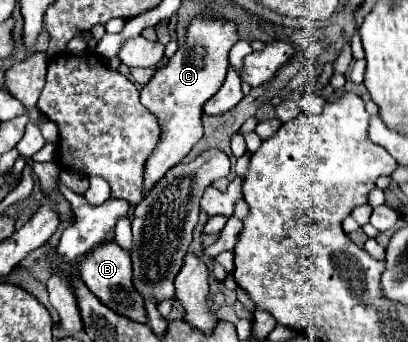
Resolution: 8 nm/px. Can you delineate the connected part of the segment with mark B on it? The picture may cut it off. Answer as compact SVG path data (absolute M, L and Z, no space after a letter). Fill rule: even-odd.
M116 242L110 244L102 244L98 246L84 262L82 262L82 270L80 270L80 278L84 280L84 284L90 288L92 294L96 294L100 298L100 302L104 306L108 306L110 310L114 310L120 316L126 316L134 322L148 322L146 316L146 308L144 308L144 298L136 292L134 284L132 284L132 260L130 254L126 250L122 250Z

